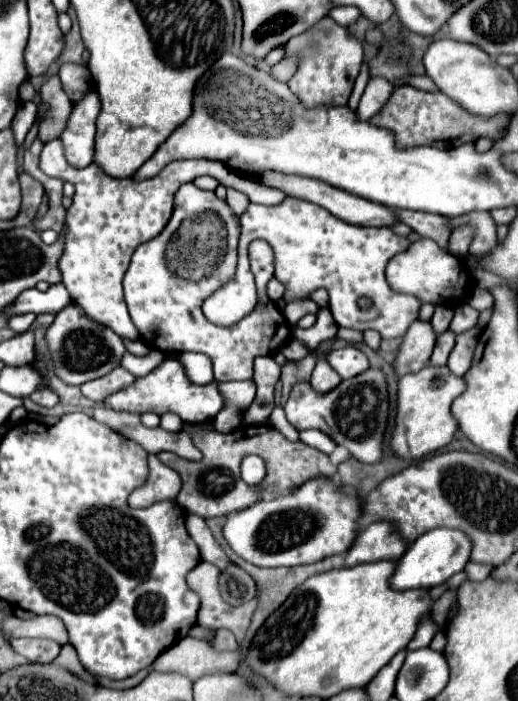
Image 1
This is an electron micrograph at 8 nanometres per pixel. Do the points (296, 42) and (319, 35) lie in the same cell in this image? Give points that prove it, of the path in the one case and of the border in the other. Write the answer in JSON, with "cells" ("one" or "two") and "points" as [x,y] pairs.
{"cells":"one","points":[[307,42]]}

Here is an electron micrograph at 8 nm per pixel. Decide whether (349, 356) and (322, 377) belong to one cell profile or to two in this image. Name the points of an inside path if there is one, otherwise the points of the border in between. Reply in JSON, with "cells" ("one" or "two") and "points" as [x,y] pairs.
{"cells":"two","points":[[327,353],[328,362],[331,364],[331,367],[333,367],[333,369],[335,369],[335,371],[339,373],[342,380]]}

